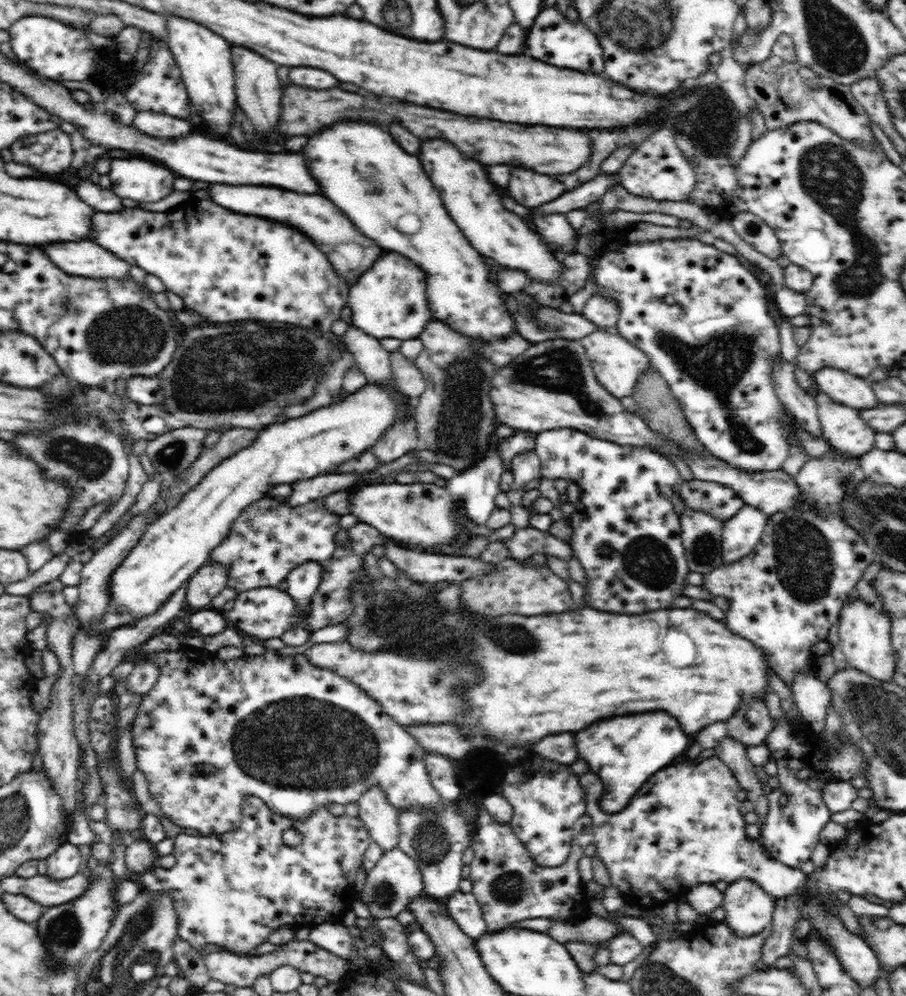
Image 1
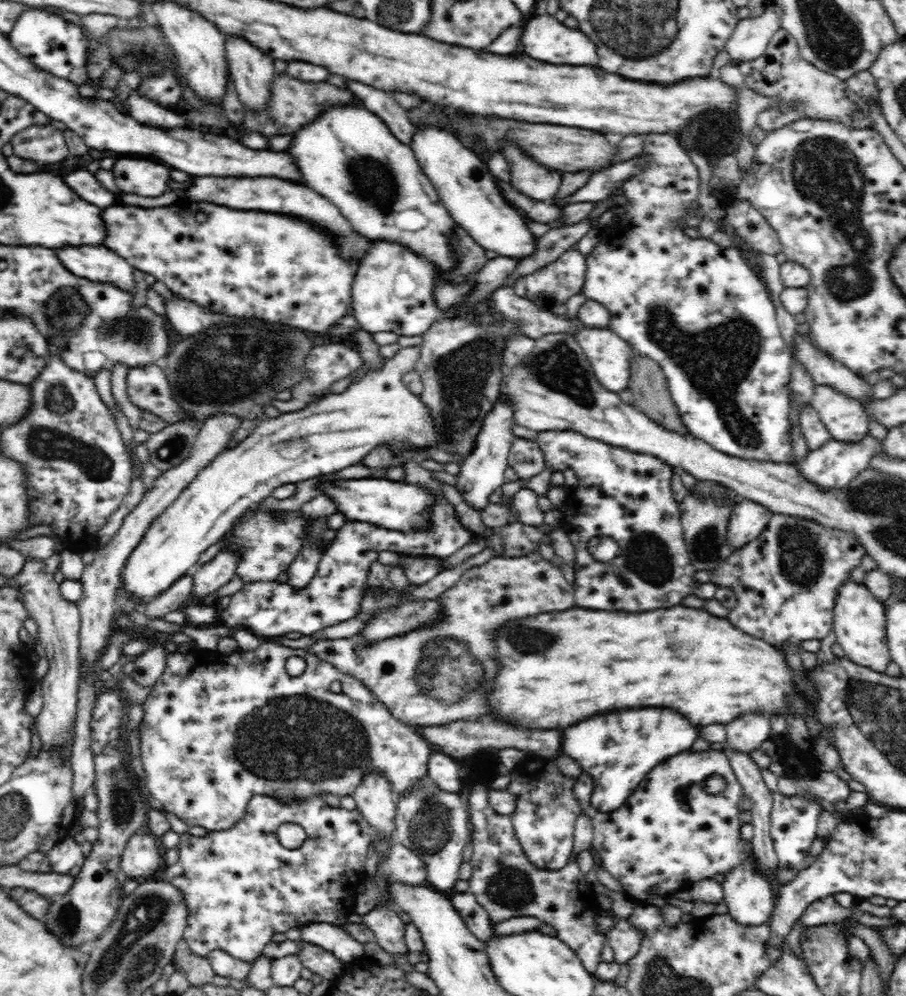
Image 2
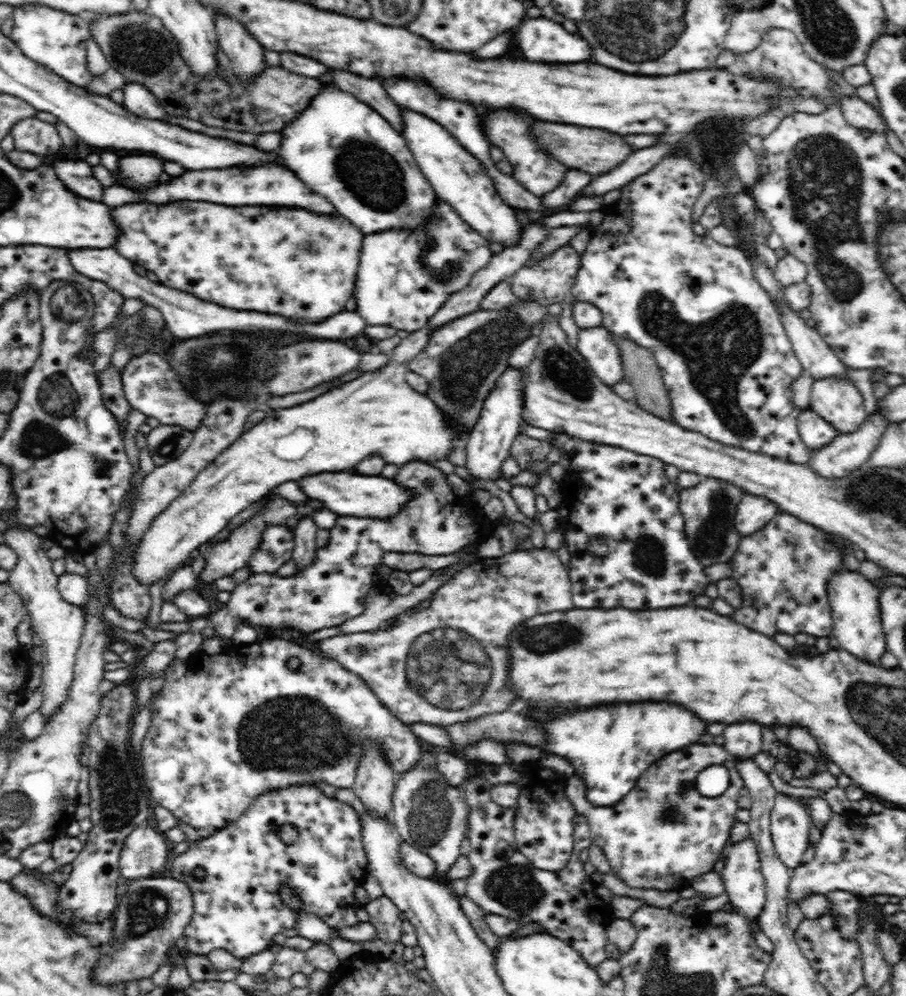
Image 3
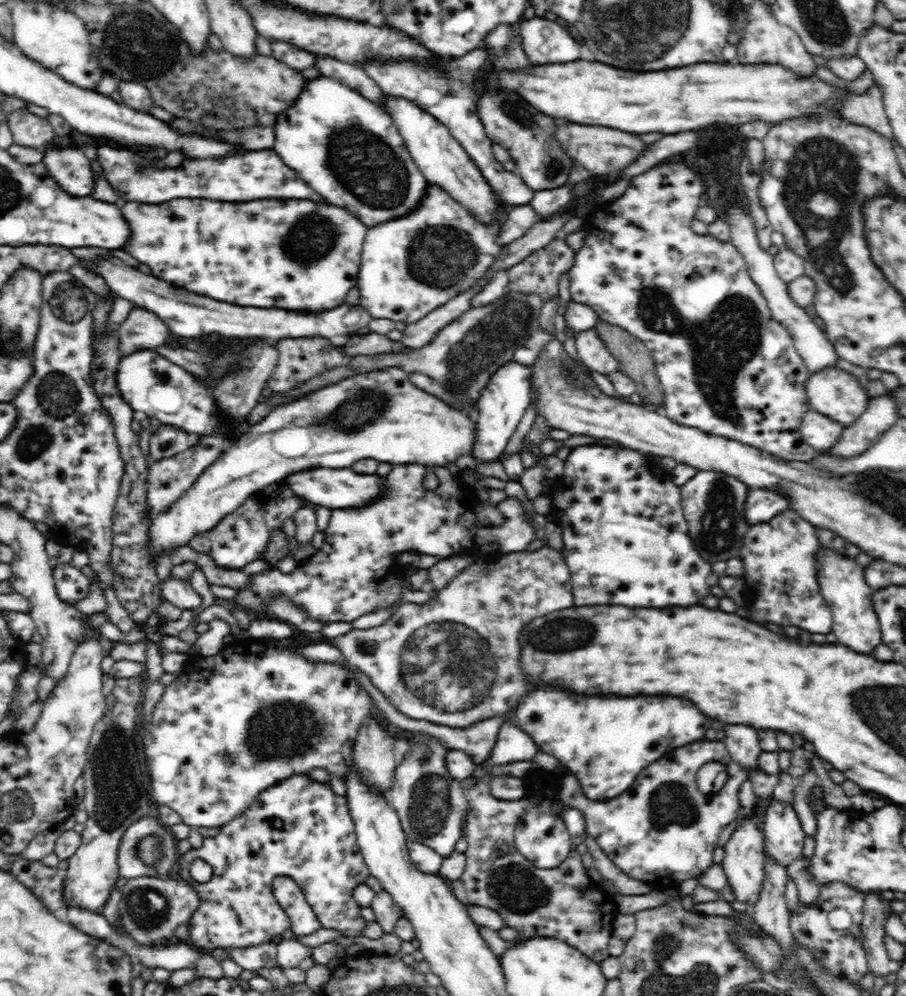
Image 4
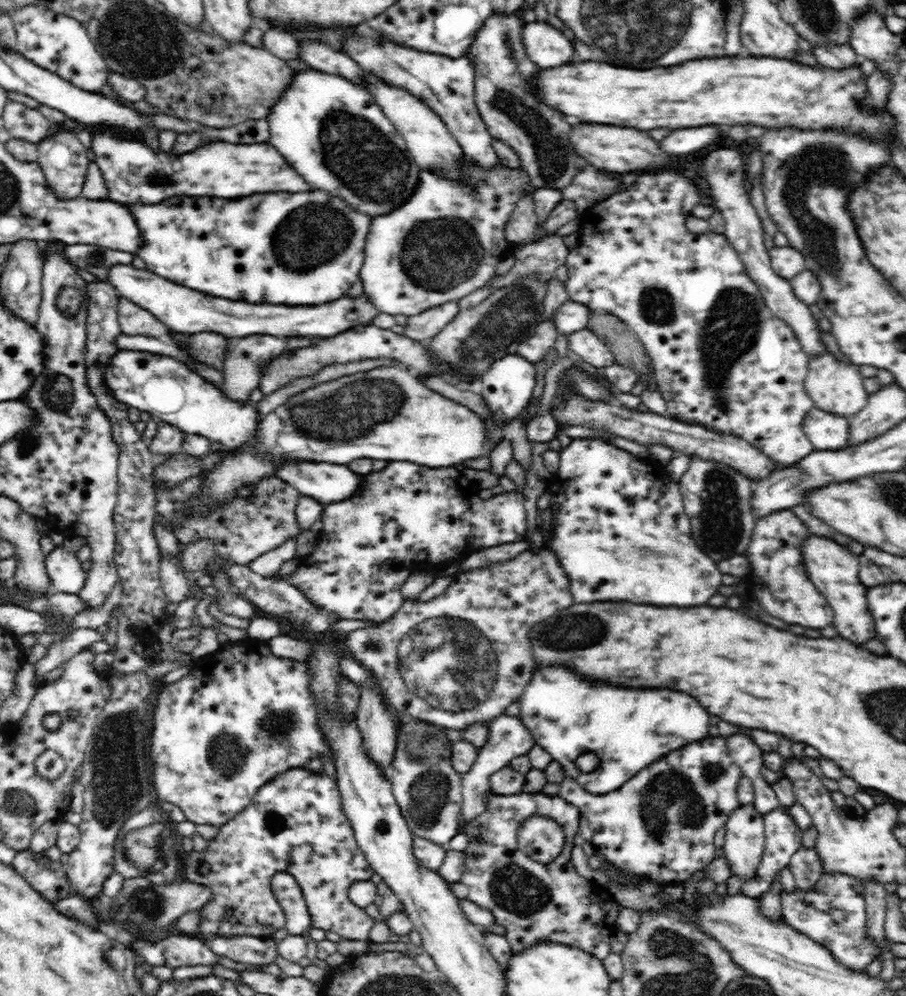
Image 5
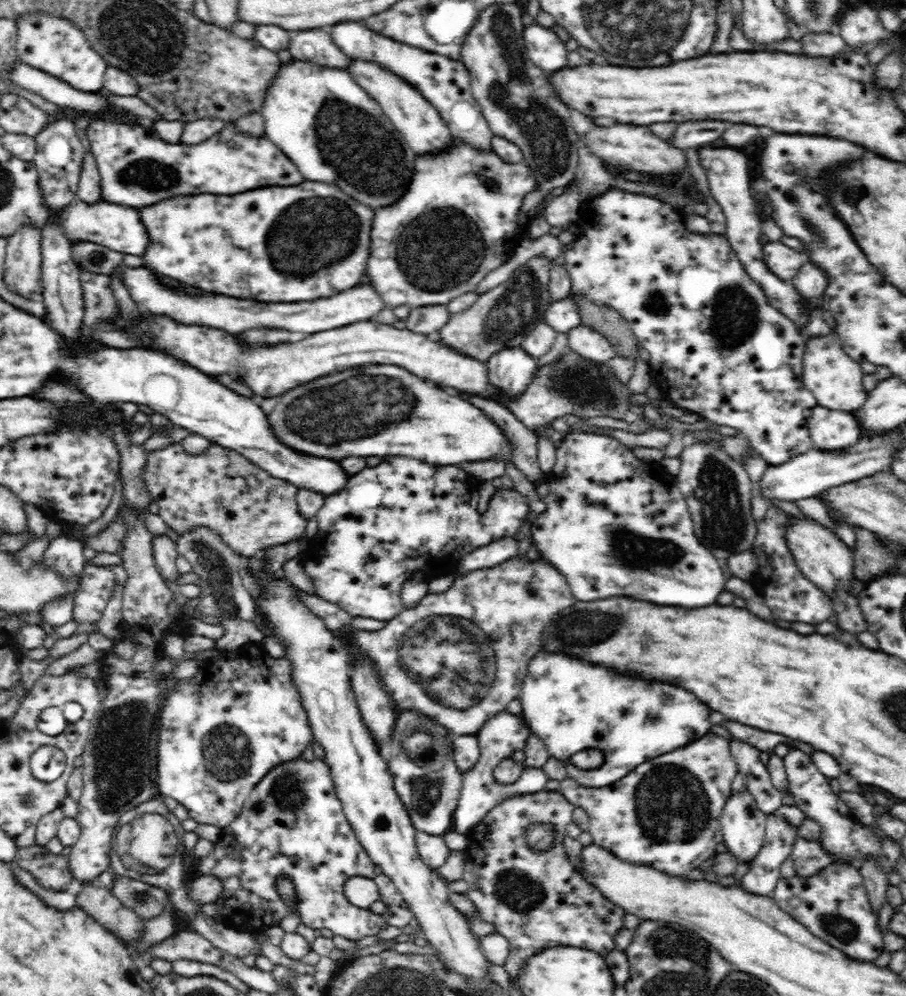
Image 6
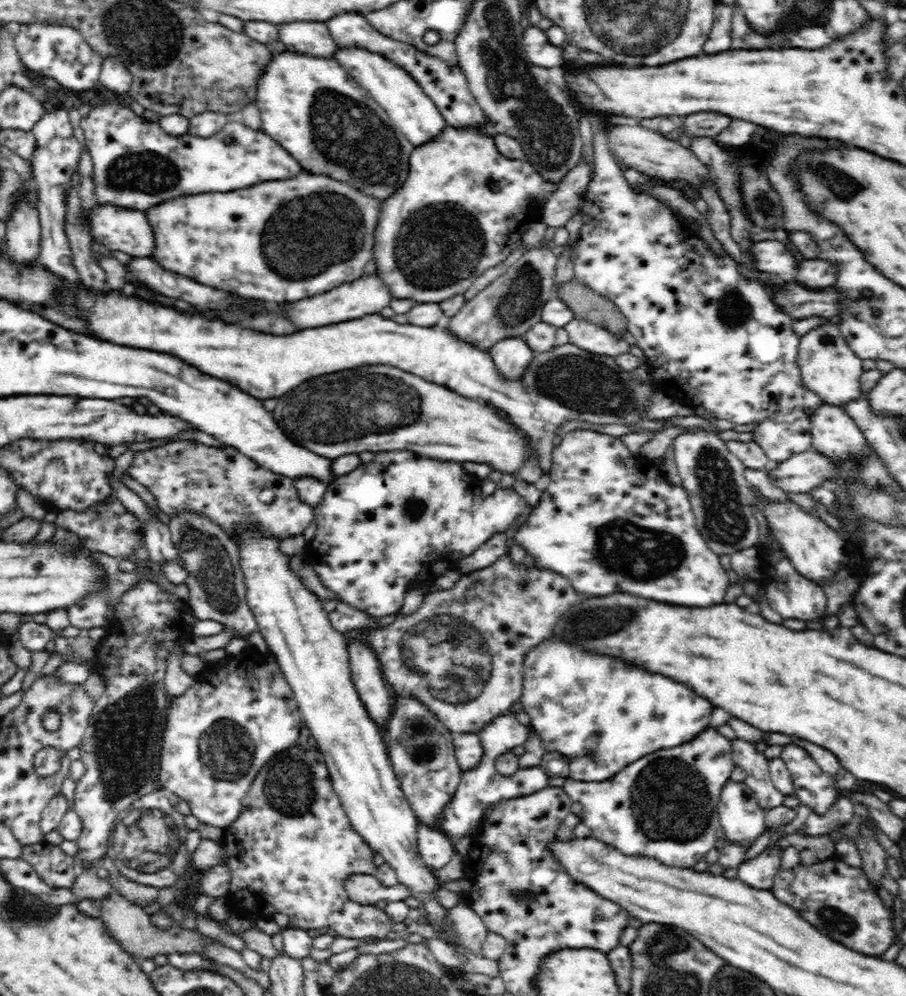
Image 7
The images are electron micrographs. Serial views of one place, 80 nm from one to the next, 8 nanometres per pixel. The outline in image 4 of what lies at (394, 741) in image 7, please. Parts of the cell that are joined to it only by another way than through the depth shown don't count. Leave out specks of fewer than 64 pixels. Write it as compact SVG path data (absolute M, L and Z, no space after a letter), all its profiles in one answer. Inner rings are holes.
M406 732L406 752L399 762L392 788L386 797L395 810L401 827L409 841L418 841L438 853L442 859L448 859L456 848L456 843L463 838L466 815L469 804L465 799L461 781L449 775L445 754L448 750L430 735Z

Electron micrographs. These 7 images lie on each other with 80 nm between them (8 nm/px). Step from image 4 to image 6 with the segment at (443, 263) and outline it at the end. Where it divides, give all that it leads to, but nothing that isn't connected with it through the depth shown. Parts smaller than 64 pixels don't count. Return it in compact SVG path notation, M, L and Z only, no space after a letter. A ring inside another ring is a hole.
M453 136L450 148L434 153L434 155L416 157L416 170L414 170L410 188L402 196L402 200L398 200L392 206L382 206L382 208L378 208L375 211L370 233L369 259L365 272L368 276L368 282L380 295L386 308L394 309L403 304L408 305L411 309L430 305L446 305L450 300L454 300L454 298L461 294L474 292L476 284L482 282L482 278L488 272L493 271L498 266L502 266L514 254L515 246L521 241L521 238L519 238L520 234L524 232L524 230L521 230L522 226L519 226L519 212L521 211L522 201L526 193L536 191L539 186L534 172L524 162L515 164L506 163L493 150L476 150L475 148L470 148L465 142L461 142L461 140L453 138Z

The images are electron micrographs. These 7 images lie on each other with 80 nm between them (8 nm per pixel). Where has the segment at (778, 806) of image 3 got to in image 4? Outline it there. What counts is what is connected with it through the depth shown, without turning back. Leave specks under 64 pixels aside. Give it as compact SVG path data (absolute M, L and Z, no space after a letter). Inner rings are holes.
M774 799L764 812L765 853L778 865L788 867L802 857L807 835L794 805Z

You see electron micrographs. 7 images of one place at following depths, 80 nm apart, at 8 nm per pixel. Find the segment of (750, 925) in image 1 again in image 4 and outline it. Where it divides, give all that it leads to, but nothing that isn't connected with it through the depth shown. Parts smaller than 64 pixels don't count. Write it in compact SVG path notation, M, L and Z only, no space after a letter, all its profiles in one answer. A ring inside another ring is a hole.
M750 814L746 820L738 821L740 824L723 847L725 856L722 864L726 879L728 879L728 885L734 890L734 899L740 903L756 905L756 902L760 899L765 878L765 834L762 833L762 828L758 828L755 824L754 814Z

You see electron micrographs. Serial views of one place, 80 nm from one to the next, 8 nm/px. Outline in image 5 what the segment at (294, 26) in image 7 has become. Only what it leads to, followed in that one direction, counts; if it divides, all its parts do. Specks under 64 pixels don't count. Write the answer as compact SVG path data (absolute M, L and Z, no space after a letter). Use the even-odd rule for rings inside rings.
M314 40L314 42L299 42L300 54L298 58L303 60L314 70L325 72L326 74L335 74L336 76L344 76L350 82L363 86L364 71L356 62L352 62L346 54L334 52L325 42Z

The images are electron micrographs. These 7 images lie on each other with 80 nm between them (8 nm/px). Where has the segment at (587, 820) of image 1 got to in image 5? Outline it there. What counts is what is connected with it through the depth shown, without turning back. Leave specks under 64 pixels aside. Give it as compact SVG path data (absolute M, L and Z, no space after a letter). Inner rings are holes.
M522 792L512 796L490 795L485 802L485 811L462 826L462 832L468 837L469 847L464 850L465 872L460 883L468 887L468 900L490 910L495 917L494 923L506 928L504 936L508 939L512 954L522 952L540 941L576 947L602 961L611 953L610 936L617 930L616 920L623 908L606 887L582 878L572 864L572 849L575 847L574 837L579 833L580 815L580 809L576 805L568 804L559 795ZM536 815L558 821L566 836L561 856L546 865L530 859L518 849L518 827L527 818Z

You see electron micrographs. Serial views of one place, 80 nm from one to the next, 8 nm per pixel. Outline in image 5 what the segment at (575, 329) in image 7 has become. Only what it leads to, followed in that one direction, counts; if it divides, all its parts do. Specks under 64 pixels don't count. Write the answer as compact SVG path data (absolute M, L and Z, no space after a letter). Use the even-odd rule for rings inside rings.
M584 328L568 335L567 338L568 348L597 370L602 372L602 369L614 364L613 353L595 331Z

